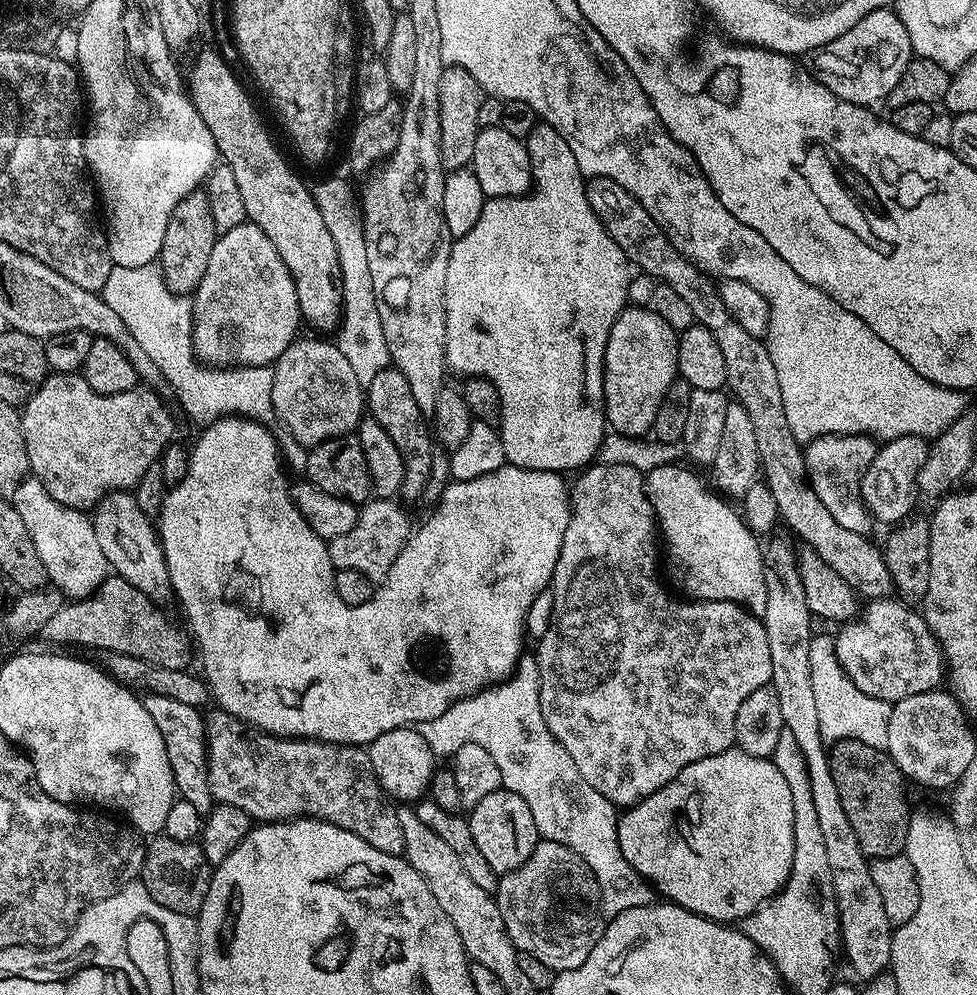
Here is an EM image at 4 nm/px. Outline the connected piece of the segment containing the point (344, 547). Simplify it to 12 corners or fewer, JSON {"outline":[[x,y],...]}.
{"outline":[[372,498],[328,541],[333,568],[388,577],[414,531],[392,498]]}

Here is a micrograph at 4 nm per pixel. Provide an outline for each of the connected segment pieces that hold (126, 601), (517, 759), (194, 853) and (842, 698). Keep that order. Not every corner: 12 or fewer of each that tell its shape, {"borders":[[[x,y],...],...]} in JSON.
{"borders":[[[121,576],[69,599],[39,639],[142,658],[194,660],[189,633]],[[525,654],[507,680],[419,724],[433,756],[477,744],[540,839],[590,866],[603,907],[653,903],[617,805],[542,718]],[[158,834],[140,882],[154,902],[195,915],[212,869],[199,843]],[[813,635],[810,682],[825,741],[887,749],[892,704],[858,690],[831,635]]]}

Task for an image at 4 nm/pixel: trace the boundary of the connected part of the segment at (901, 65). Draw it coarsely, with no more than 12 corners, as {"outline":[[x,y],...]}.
{"outline":[[891,7],[810,53],[816,81],[876,106],[914,59]]}

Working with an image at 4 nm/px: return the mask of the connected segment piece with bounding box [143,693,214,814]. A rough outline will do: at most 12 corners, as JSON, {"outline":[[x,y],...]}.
{"outline":[[143,701],[166,742],[179,799],[207,814],[208,739],[201,709]]}

